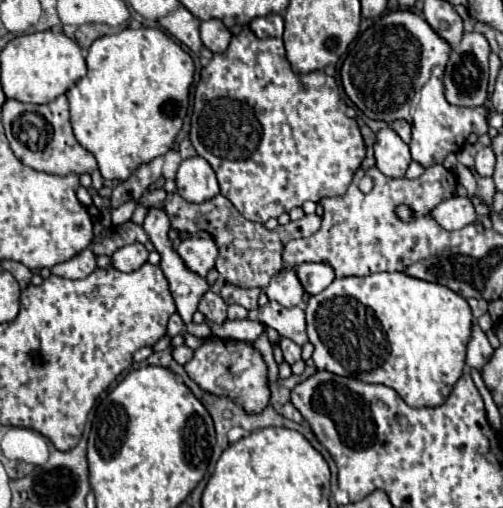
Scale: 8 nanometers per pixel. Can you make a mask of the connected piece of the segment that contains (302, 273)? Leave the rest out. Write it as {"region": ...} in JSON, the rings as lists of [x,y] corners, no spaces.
{"region":[[[302,264],[294,268],[298,270],[298,278],[308,294],[322,292],[334,280],[334,270],[328,264]]]}

